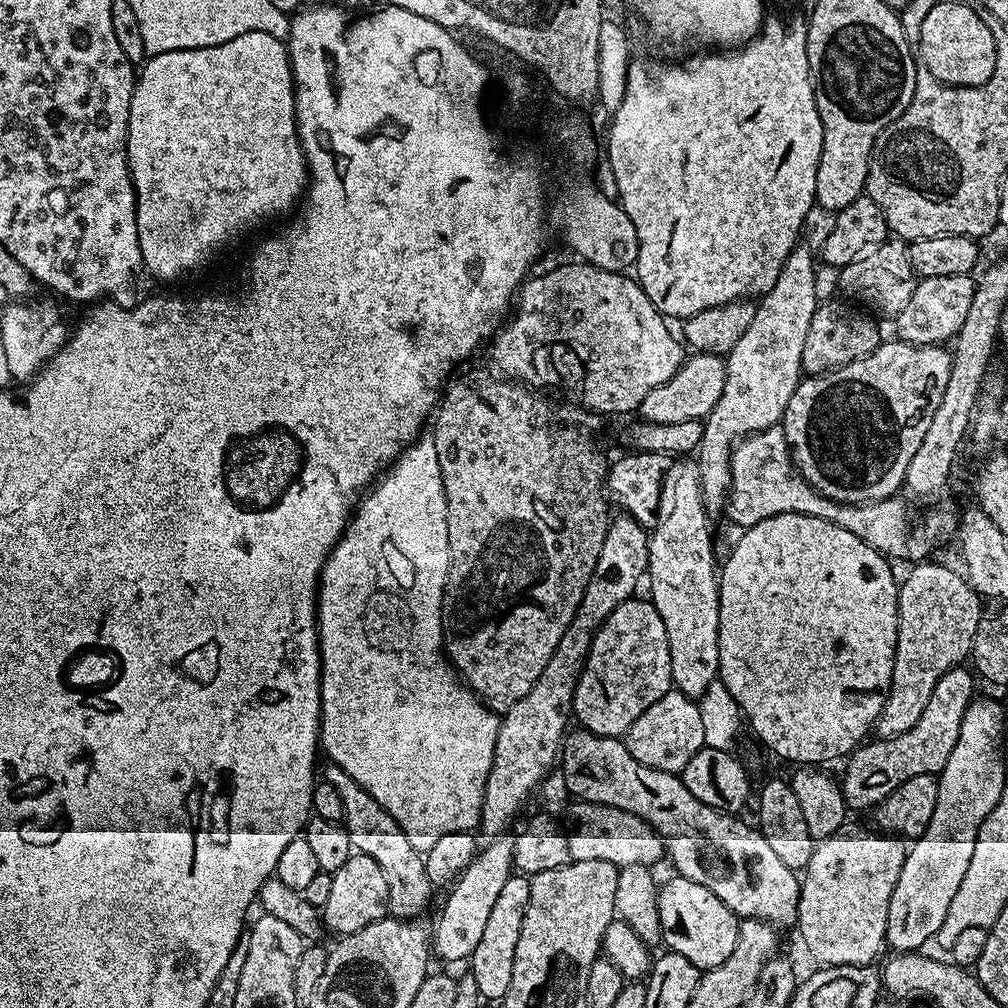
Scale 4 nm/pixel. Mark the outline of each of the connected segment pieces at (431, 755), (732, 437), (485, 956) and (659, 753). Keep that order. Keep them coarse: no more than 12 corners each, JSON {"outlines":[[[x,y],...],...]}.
{"outlines":[[[424,434],[320,571],[319,747],[410,846],[472,832],[500,716],[442,651]],[[792,249],[726,354],[694,456],[725,507],[732,449],[784,419],[802,379],[818,264]],[[509,876],[490,910],[470,974],[503,1001],[514,974],[530,879]],[[662,694],[622,739],[642,766],[683,773],[705,747],[699,703]]]}

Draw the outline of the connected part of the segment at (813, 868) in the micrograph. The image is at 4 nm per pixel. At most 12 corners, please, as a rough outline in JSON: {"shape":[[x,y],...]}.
{"shape":[[856,828],[819,841],[796,924],[821,965],[870,964],[906,853]]}

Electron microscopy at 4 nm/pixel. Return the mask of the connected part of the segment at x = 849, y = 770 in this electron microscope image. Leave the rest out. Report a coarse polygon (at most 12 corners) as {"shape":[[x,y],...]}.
{"shape":[[946,670],[910,730],[869,739],[842,775],[845,805],[872,810],[902,782],[939,774],[977,695]]}

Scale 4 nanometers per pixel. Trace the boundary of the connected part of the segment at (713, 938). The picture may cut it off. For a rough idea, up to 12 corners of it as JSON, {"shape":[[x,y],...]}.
{"shape":[[679,874],[656,893],[663,947],[701,970],[738,946],[740,917]]}

